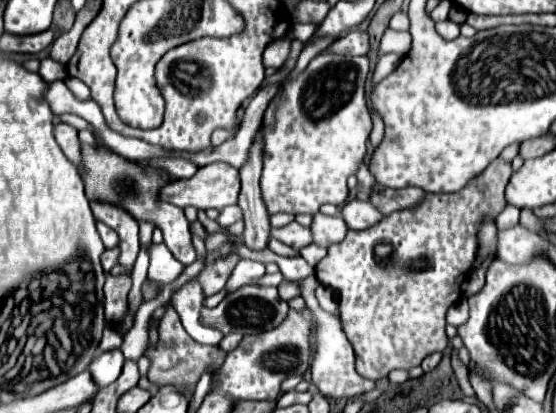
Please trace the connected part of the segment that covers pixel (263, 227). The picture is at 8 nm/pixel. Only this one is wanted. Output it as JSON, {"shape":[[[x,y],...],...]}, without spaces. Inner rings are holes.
{"shape":[[[257,133],[257,141],[253,141],[253,149],[249,149],[249,161],[239,169],[241,177],[241,193],[237,205],[245,215],[245,233],[243,241],[251,251],[263,251],[269,243],[269,213],[261,199],[261,133]]]}

